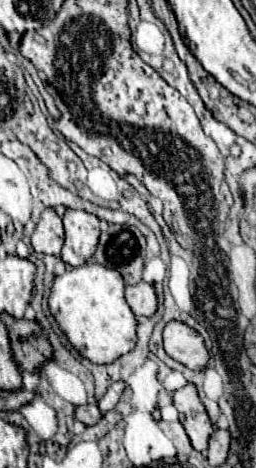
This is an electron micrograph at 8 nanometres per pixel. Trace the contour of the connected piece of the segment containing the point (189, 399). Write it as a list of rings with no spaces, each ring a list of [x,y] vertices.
[[[187,383],[183,389],[175,391],[173,405],[179,411],[179,421],[185,427],[193,447],[197,451],[207,451],[209,437],[213,435],[213,425],[209,421],[209,415],[197,395],[197,389],[193,383]]]

